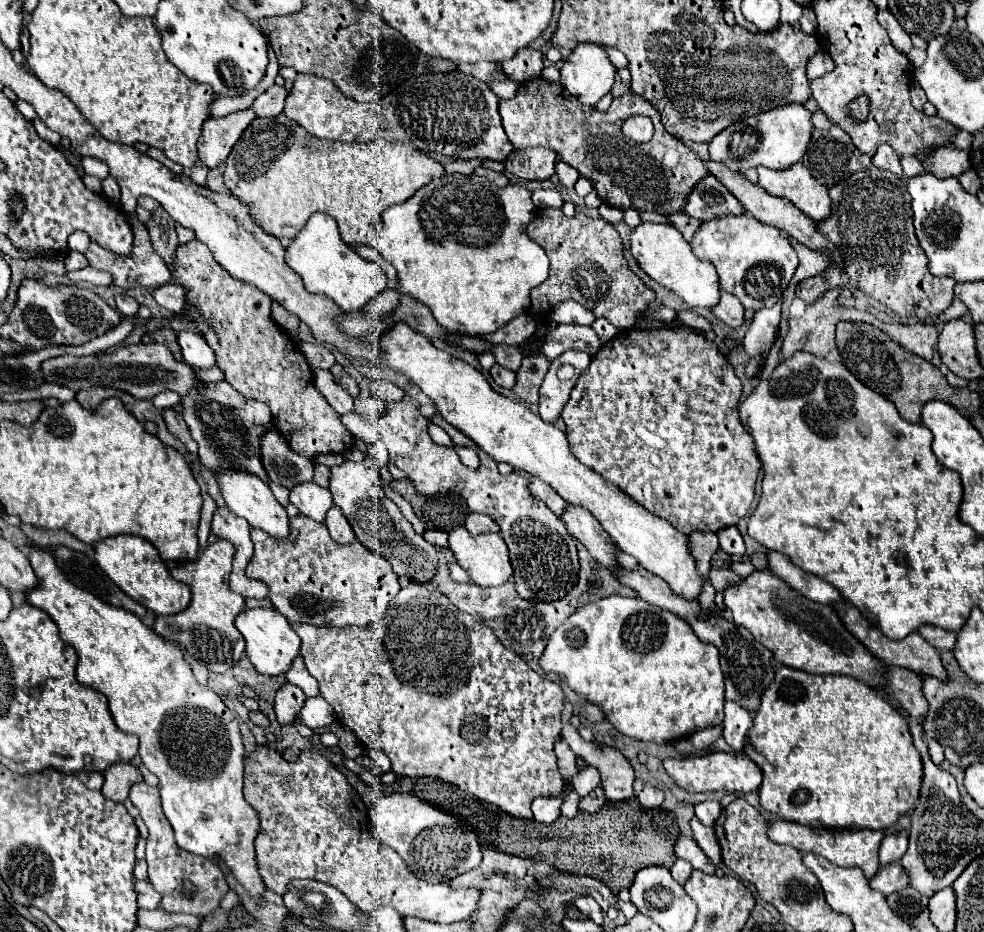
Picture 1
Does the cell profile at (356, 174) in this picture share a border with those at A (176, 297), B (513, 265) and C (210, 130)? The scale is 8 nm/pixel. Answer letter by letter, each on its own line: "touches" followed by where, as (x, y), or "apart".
A: apart
B: touches (399, 203)
C: touches (238, 139)

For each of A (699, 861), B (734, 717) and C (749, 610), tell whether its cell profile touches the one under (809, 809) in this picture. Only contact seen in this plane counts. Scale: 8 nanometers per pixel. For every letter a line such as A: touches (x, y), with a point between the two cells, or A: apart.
A: apart
B: touches (750, 728)
C: touches (830, 674)

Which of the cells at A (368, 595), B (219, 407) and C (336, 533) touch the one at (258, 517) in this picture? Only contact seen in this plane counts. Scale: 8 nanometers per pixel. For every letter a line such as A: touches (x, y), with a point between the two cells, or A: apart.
A: touches (275, 537)
B: touches (243, 471)
C: apart

